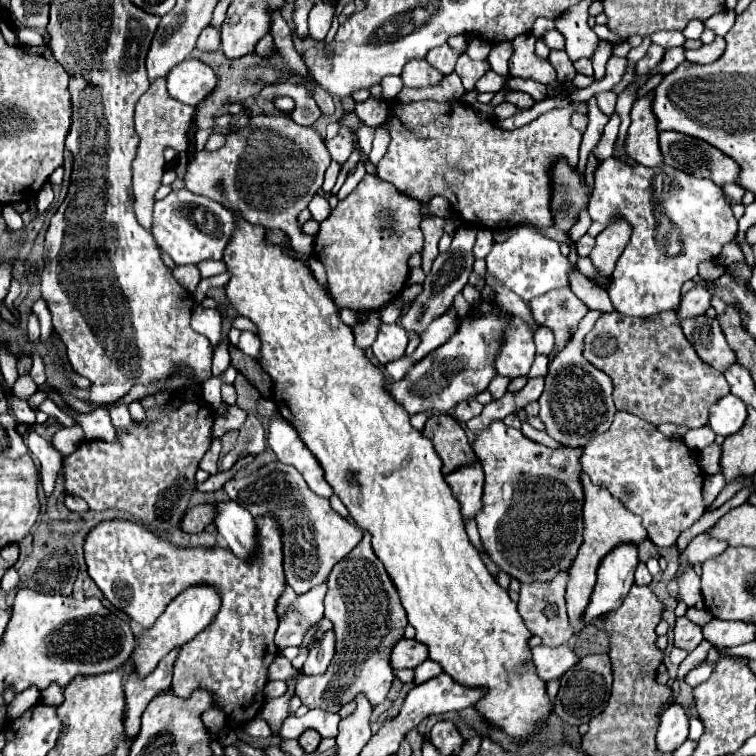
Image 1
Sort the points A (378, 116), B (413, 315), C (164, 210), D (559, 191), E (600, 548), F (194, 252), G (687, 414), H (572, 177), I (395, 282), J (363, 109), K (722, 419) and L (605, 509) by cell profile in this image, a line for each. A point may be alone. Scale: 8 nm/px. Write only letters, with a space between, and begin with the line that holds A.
A J
B
C F
D H
E L
G
I
K

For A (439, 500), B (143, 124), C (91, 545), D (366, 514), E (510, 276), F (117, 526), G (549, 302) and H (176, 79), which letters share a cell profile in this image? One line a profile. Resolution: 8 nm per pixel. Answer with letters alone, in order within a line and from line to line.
A D
B
C F
E
G
H

